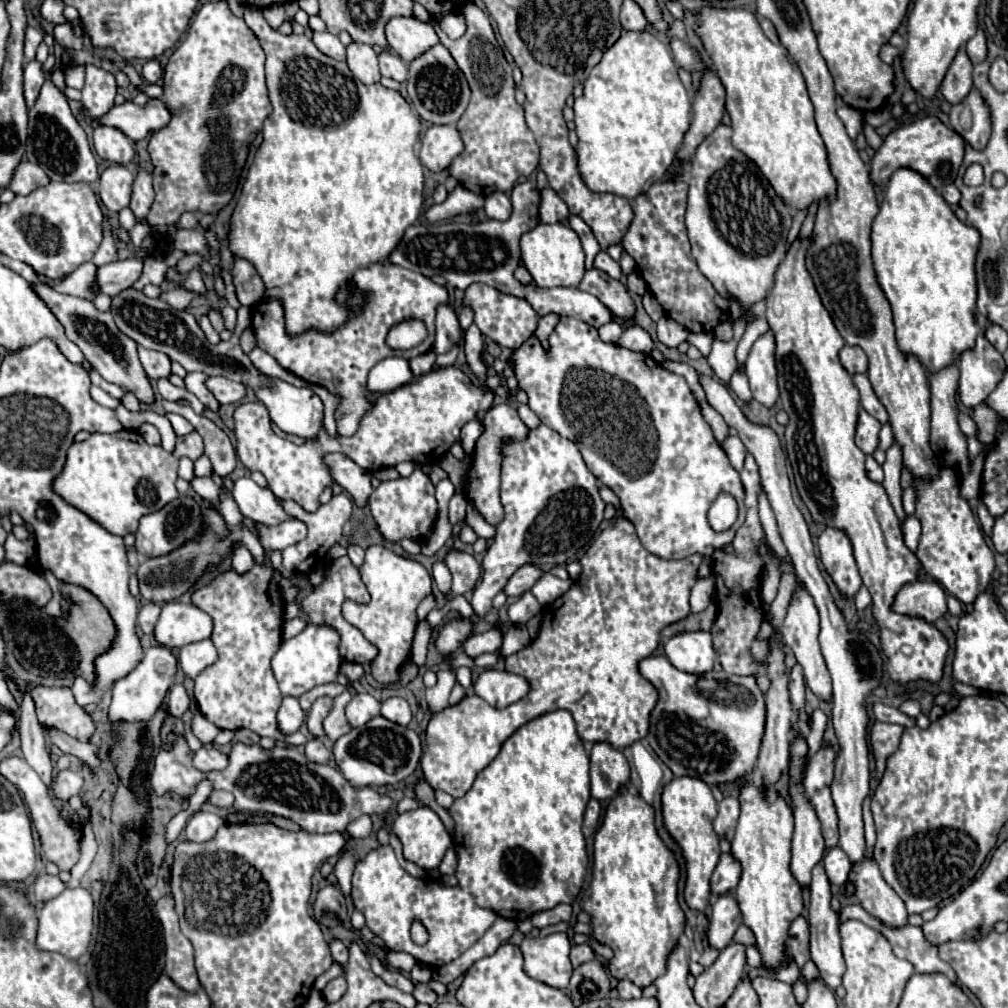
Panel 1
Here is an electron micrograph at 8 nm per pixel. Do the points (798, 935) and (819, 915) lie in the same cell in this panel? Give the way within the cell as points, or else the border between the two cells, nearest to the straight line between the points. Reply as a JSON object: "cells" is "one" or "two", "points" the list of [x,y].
{"cells":"two","points":[[807,920],[807,922],[809,923],[810,930],[809,950],[811,953],[811,960]]}

